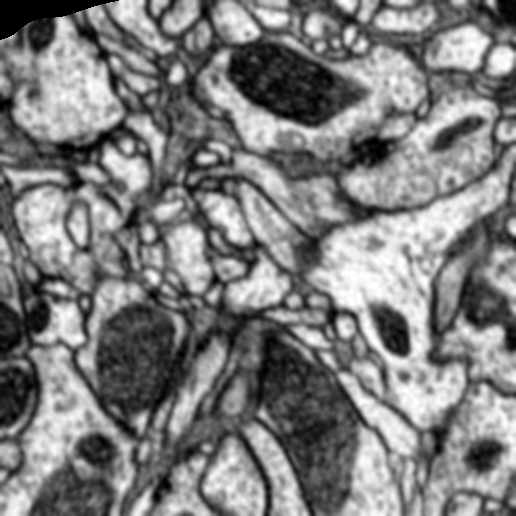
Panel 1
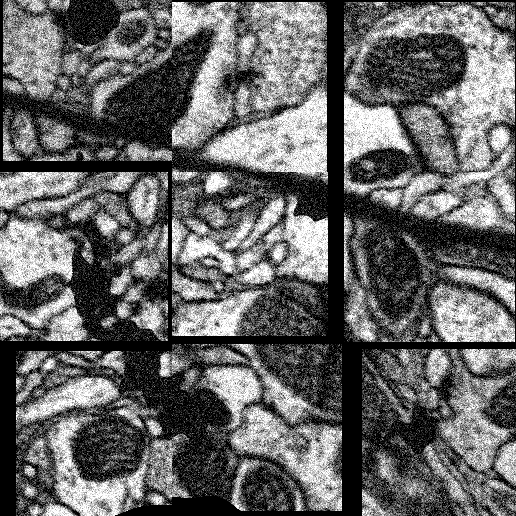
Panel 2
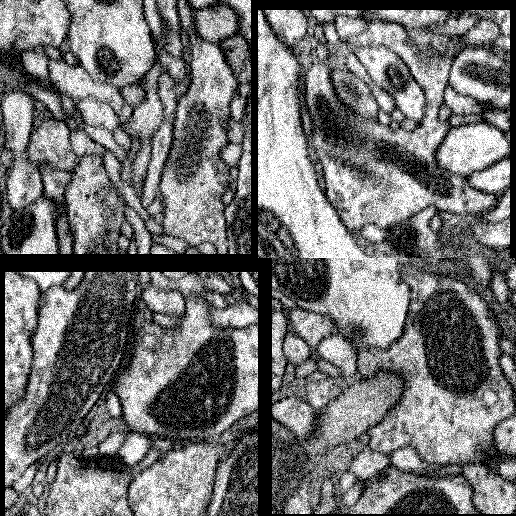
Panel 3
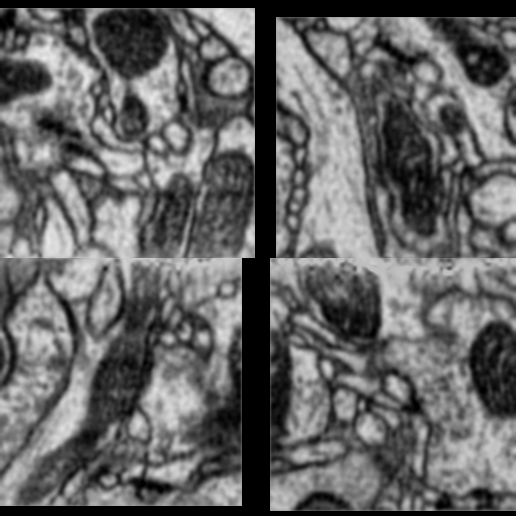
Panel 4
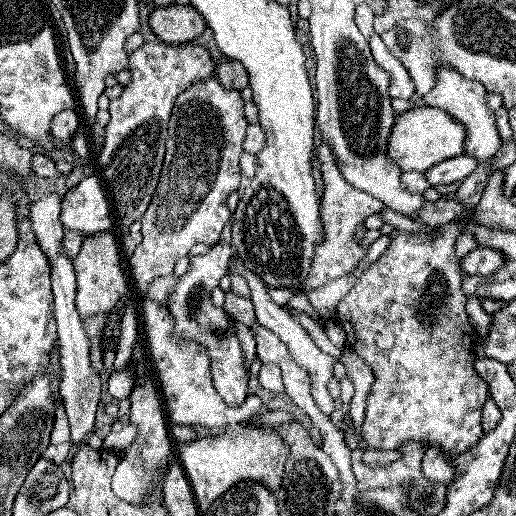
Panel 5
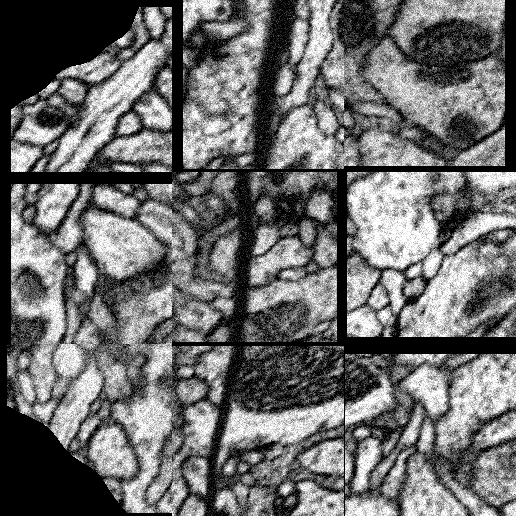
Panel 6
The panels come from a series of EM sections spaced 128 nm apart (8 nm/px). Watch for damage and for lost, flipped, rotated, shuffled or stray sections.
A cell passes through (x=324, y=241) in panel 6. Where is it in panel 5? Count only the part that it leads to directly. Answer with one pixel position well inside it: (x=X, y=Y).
(x=158, y=291)

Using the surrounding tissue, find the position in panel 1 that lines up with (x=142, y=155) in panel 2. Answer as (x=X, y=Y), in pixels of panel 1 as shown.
(x=196, y=115)

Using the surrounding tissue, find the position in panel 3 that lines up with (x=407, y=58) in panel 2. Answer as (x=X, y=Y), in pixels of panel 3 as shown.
(x=464, y=345)

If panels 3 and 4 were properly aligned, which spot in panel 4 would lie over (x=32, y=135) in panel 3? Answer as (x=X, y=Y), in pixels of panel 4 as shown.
(x=67, y=192)

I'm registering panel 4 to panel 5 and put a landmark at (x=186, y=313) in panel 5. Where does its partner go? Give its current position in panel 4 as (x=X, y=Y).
(x=234, y=347)

